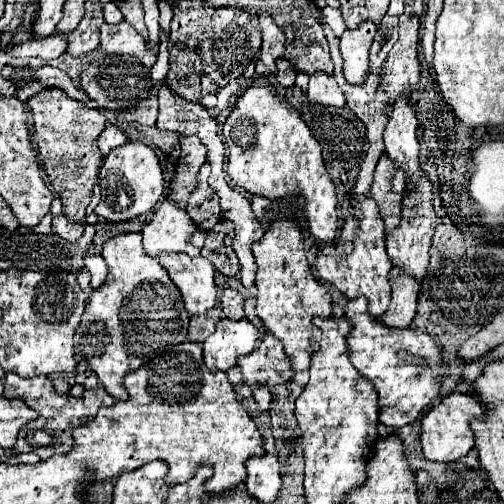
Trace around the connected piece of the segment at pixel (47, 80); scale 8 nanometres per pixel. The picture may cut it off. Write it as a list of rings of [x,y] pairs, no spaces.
[[[41,66],[41,68],[35,68],[33,70],[33,76],[35,80],[39,80],[41,84],[45,86],[55,86],[55,88],[61,88],[65,90],[67,95],[74,100],[86,102],[88,97],[82,95],[81,92],[74,86],[73,80],[67,76],[67,72],[59,70],[59,68],[53,68],[53,66]]]

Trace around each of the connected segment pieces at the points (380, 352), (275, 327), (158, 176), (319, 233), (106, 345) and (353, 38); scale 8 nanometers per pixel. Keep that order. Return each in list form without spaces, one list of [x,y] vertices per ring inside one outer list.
[[[361,296],[349,300],[343,312],[351,322],[351,332],[347,336],[349,360],[359,370],[359,374],[375,386],[379,394],[379,422],[389,428],[413,424],[421,410],[425,410],[439,394],[439,378],[445,374],[441,368],[441,346],[437,346],[431,336],[411,328],[385,328],[377,318],[369,316],[367,300]]]
[[[289,218],[275,220],[263,240],[253,244],[253,256],[257,262],[257,316],[265,330],[285,346],[293,372],[307,372],[309,356],[319,348],[321,340],[321,330],[313,324],[313,318],[331,316],[331,296],[309,270],[299,226]]]
[[[127,142],[119,148],[113,148],[99,170],[99,186],[101,186],[101,202],[95,208],[95,214],[109,220],[133,220],[139,214],[151,210],[165,190],[163,170],[159,158],[155,156],[153,148],[143,142]]]
[[[251,86],[237,100],[223,126],[223,142],[227,146],[227,172],[231,178],[239,178],[241,188],[269,200],[303,196],[310,234],[329,244],[337,240],[337,190],[325,170],[319,142],[293,108],[285,106],[267,86]]]
[[[127,232],[103,244],[101,256],[109,266],[109,276],[99,290],[93,290],[75,336],[75,352],[115,400],[127,400],[123,386],[127,372],[141,368],[153,356],[187,340],[189,314],[181,304],[181,294],[165,268],[145,254],[141,238],[139,232]]]
[[[365,22],[355,30],[347,30],[341,36],[341,56],[343,56],[343,76],[349,84],[363,84],[369,76],[369,48],[377,26]]]

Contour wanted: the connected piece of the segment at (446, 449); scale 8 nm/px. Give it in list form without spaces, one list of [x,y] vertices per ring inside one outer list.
[[[449,394],[443,398],[441,404],[433,406],[425,416],[423,416],[423,426],[421,426],[421,448],[423,456],[427,460],[435,462],[457,462],[459,458],[467,456],[469,450],[475,446],[475,436],[471,430],[471,420],[473,418],[485,418],[485,410],[481,404],[471,398],[469,394]]]

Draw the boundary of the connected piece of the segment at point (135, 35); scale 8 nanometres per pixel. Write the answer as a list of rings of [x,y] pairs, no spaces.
[[[103,24],[101,26],[101,50],[107,56],[119,56],[119,54],[133,54],[139,56],[143,64],[153,66],[155,54],[145,46],[143,36],[131,26],[131,24]]]

